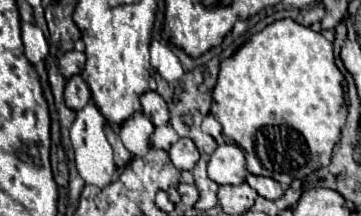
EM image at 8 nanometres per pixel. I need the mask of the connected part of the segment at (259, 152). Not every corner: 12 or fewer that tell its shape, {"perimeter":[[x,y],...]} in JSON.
{"perimeter":[[293,19],[221,61],[211,113],[283,187],[345,123],[333,43]]}

